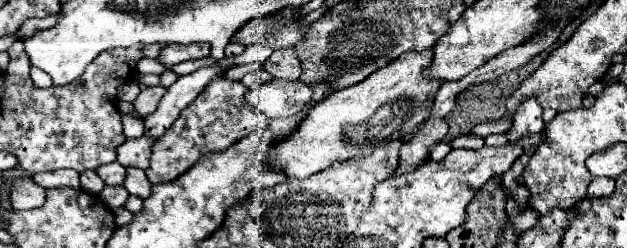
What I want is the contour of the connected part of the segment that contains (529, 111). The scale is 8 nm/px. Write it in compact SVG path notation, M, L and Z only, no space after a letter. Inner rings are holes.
M530 97L520 103L514 115L514 125L508 131L508 139L516 141L528 133L542 133L544 131L544 121L542 121L542 107L540 103Z

